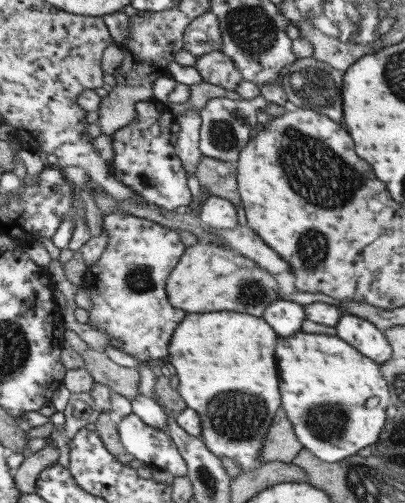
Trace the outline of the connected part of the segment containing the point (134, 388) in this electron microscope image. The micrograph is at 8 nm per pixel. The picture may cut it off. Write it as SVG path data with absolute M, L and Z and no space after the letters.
M65 329L65 342L79 350L85 359L85 370L94 377L96 383L102 383L112 388L113 391L126 396L131 401L141 395L142 375L140 368L128 368L116 364L105 353L99 353L88 348L81 340L81 336L73 330Z

